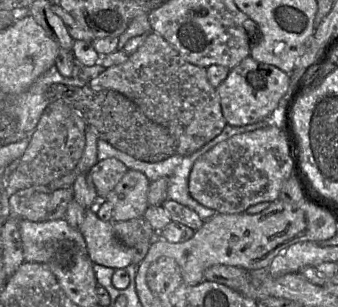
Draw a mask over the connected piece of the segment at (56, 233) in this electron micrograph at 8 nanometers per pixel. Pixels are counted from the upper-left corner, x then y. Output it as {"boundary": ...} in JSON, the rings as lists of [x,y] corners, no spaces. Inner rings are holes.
{"boundary":[[[20,219],[19,231],[23,246],[23,259],[26,262],[47,263],[53,253],[53,243],[58,240],[72,240],[81,250],[87,251],[86,241],[77,229],[72,228],[65,219],[32,222],[26,219]]]}

